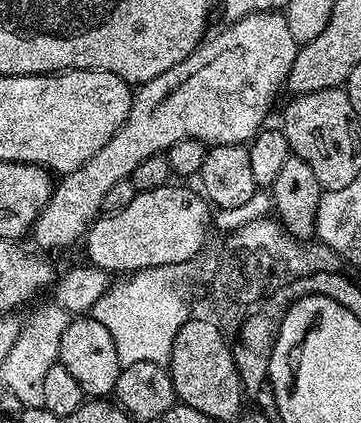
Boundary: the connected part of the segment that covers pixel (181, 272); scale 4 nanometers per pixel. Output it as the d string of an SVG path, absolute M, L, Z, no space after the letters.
M183 263L148 267L144 271L133 271L121 281L113 282L98 301L94 301L90 312L91 318L96 319L106 329L110 329L110 337L114 337L114 349L118 349L118 361L121 367L129 367L140 361L167 364L174 349L174 337L178 337L178 329L190 317L188 299L184 296L184 286L188 283L189 268Z

